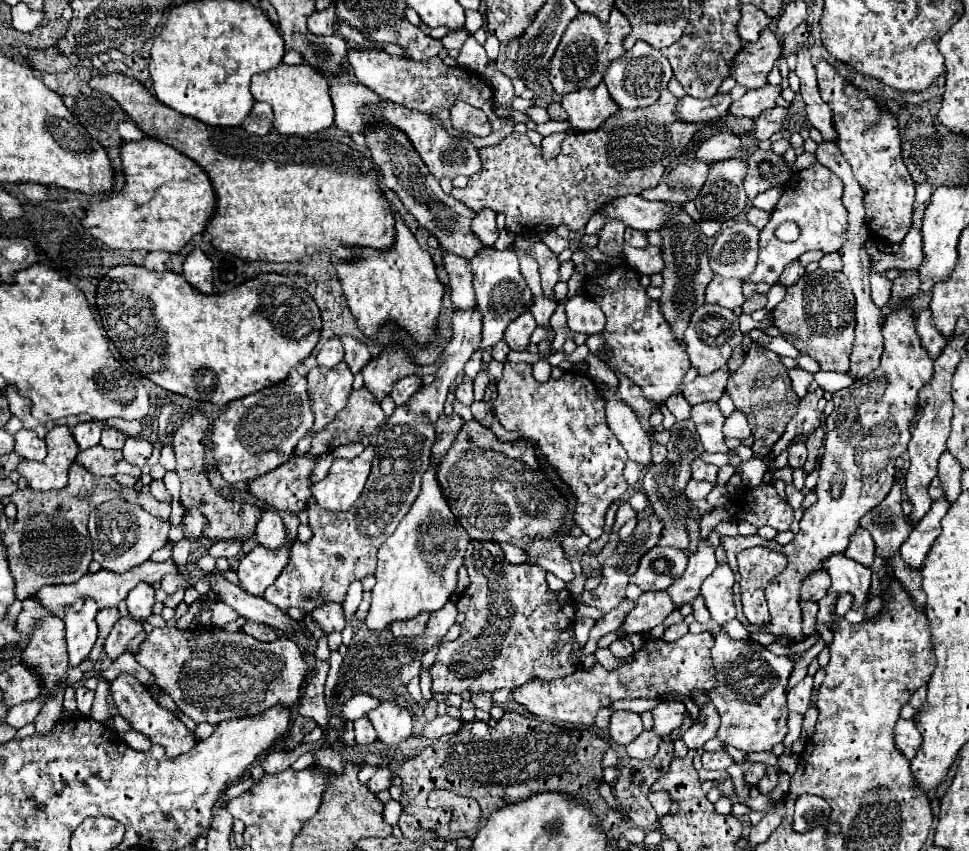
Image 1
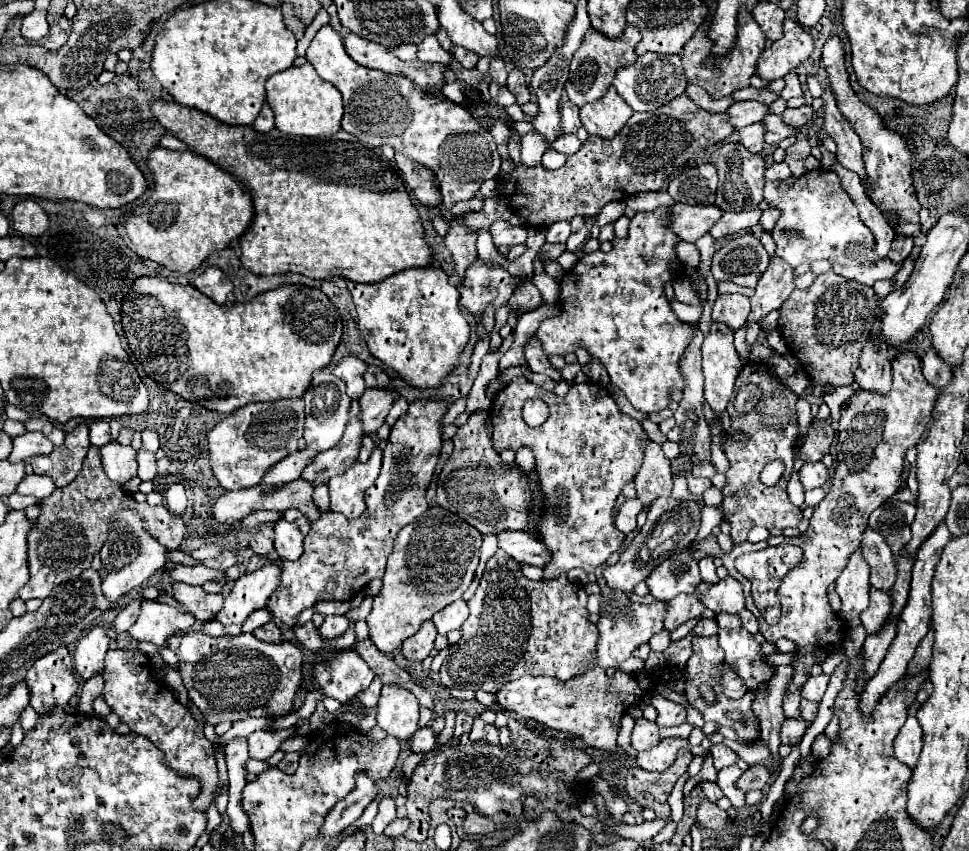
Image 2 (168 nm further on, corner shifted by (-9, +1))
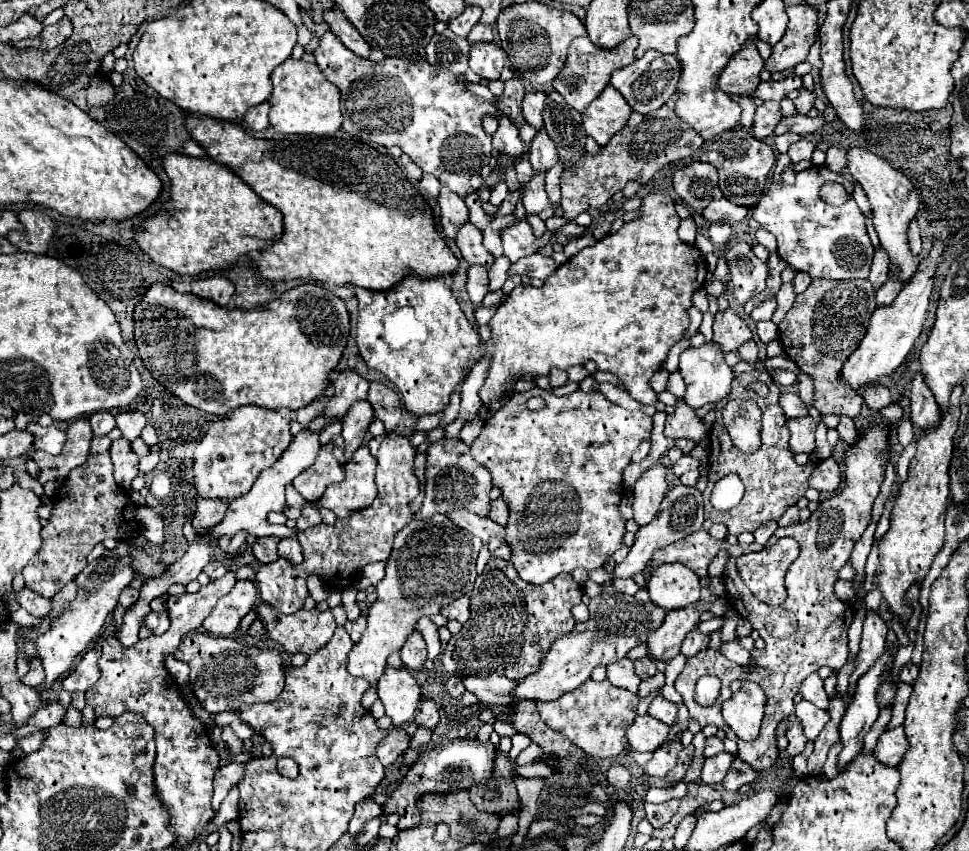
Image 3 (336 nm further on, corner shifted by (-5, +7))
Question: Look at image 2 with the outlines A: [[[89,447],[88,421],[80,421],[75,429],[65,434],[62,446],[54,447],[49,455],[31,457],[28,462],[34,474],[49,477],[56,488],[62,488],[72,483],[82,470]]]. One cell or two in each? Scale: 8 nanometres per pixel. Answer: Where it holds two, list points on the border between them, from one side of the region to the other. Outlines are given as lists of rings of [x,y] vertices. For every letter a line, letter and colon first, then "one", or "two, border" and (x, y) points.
A: one

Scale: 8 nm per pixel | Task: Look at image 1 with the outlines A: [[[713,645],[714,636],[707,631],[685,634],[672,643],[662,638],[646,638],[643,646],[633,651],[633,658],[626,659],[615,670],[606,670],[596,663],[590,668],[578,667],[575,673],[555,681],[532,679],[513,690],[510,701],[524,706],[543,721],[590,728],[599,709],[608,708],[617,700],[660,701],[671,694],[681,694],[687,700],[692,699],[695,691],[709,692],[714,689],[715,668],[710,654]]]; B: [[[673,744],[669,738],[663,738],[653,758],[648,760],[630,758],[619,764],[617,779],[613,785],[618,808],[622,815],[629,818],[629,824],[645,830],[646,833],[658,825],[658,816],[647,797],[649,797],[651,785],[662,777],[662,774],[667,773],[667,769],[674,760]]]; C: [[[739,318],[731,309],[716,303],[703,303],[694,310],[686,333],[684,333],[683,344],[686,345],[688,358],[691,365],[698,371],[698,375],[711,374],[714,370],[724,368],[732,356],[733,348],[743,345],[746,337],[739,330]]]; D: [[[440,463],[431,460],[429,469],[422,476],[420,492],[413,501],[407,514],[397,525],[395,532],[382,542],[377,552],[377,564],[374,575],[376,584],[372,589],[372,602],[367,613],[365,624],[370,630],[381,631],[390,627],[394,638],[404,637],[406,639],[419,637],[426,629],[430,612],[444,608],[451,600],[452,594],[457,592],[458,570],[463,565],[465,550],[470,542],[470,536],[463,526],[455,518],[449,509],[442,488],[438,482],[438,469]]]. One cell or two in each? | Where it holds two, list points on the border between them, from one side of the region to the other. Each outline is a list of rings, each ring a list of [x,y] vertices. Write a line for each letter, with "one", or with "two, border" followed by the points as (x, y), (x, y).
A: one
B: one
C: one
D: two, border (429, 613), (426, 610), (422, 610), (410, 618), (395, 620), (390, 626)

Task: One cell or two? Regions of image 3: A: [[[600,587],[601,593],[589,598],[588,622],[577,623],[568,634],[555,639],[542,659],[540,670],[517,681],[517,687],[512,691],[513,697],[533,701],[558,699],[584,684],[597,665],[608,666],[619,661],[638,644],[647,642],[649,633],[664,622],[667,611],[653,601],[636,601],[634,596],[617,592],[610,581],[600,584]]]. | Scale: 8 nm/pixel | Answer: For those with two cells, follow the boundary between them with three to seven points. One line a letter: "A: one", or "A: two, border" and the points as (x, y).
A: one

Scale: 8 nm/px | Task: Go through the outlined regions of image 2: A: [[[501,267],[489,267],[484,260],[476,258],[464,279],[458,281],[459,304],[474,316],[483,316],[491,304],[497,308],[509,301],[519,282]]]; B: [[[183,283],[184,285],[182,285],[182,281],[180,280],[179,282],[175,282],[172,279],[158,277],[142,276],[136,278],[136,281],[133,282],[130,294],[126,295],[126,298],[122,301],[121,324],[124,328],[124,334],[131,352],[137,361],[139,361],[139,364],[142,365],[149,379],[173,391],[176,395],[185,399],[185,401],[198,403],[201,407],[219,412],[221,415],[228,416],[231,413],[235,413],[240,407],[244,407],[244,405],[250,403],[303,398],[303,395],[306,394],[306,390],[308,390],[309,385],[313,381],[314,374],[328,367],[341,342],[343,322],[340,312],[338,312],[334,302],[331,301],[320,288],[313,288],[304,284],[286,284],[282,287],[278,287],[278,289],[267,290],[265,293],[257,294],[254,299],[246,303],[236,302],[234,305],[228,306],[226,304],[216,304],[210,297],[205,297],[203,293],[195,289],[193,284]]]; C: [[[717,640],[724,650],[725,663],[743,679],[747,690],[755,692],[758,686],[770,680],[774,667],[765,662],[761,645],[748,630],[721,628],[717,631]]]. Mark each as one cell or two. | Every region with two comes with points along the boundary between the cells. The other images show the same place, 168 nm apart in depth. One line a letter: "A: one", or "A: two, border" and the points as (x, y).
A: one
B: one
C: one

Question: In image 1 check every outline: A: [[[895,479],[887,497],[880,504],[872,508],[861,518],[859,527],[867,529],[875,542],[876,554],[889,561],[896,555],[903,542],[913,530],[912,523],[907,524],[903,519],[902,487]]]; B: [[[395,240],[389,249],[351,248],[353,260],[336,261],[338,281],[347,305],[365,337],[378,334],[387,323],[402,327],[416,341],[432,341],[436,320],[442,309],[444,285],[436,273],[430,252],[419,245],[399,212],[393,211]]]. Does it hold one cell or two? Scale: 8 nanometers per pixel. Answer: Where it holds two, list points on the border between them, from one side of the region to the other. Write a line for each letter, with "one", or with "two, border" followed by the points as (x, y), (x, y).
A: one
B: one

